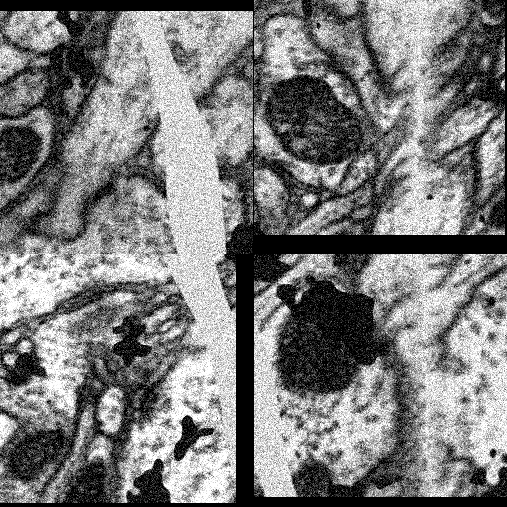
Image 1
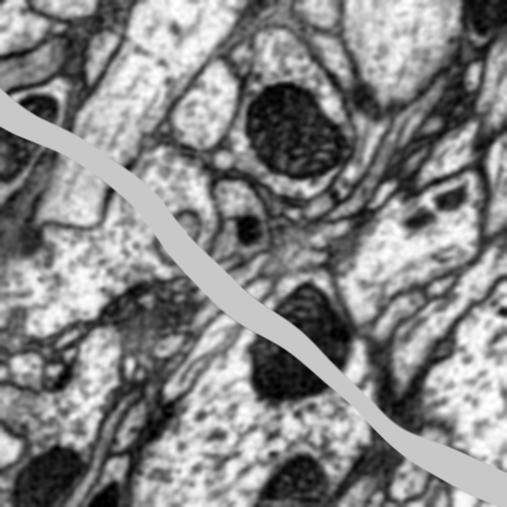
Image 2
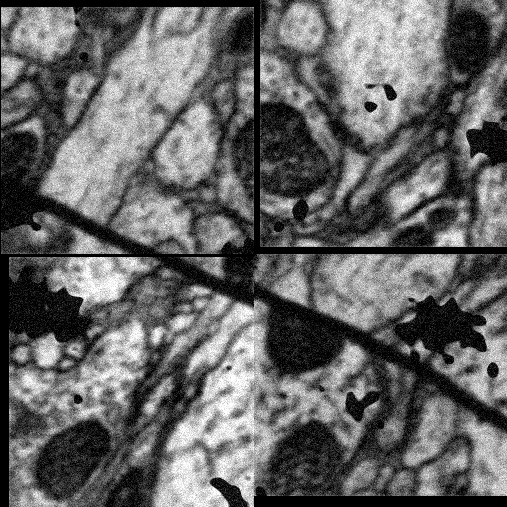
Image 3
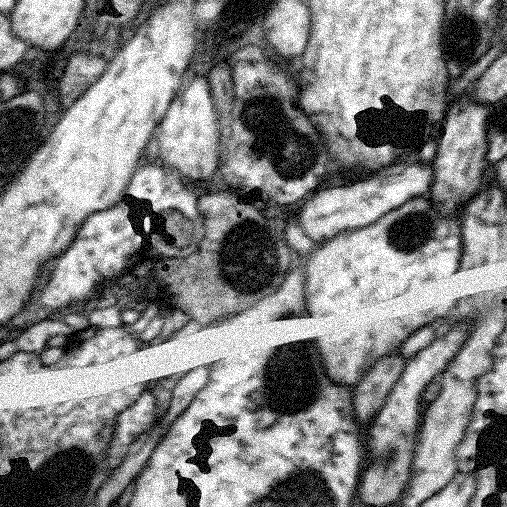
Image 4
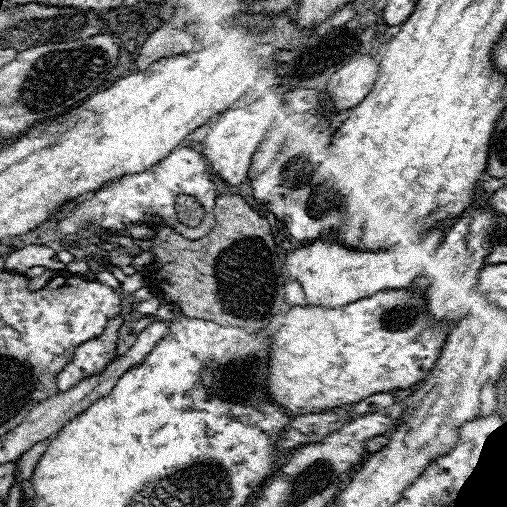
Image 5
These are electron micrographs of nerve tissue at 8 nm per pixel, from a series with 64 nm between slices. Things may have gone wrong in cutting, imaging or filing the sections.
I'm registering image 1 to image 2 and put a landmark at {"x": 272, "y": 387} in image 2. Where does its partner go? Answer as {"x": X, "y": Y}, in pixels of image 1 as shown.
{"x": 295, "y": 379}

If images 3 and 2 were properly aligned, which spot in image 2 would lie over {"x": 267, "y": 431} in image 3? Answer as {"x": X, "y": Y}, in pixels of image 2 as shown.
{"x": 253, "y": 465}

